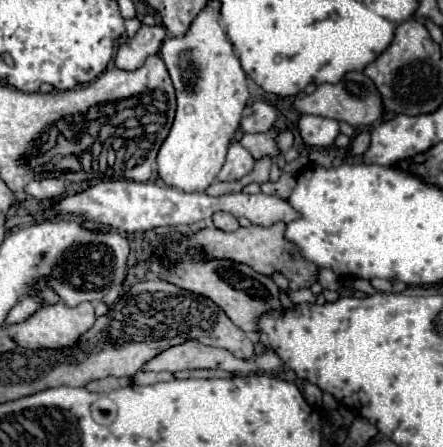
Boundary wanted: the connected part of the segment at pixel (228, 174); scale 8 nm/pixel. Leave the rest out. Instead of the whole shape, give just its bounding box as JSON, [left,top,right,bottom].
[218,140,254,182]

